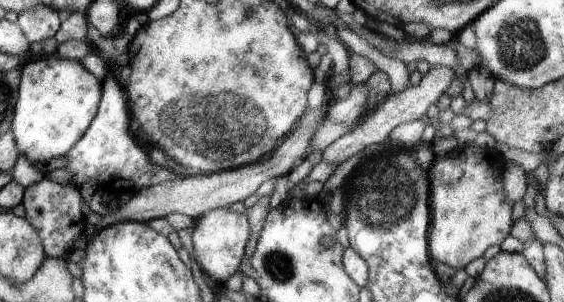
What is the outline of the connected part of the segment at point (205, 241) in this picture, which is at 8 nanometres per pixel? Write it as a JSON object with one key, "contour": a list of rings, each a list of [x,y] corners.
{"contour":[[[229,208],[212,209],[209,213],[200,216],[191,231],[195,259],[209,281],[223,286],[226,279],[240,271],[239,265],[241,259],[245,257],[245,245],[249,241],[251,225],[247,215],[230,211]]]}

